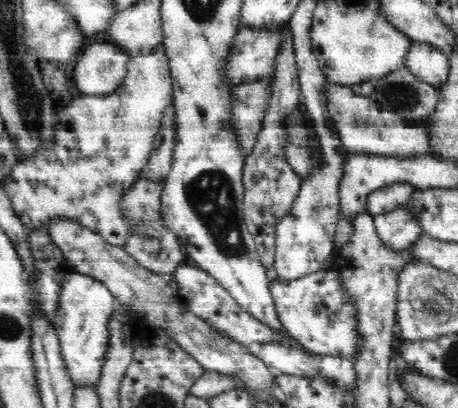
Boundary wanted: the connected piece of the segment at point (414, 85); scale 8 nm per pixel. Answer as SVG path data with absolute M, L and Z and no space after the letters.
M402 67L384 78L376 78L374 98L381 108L398 113L406 127L418 127L436 111L439 89L416 78Z

